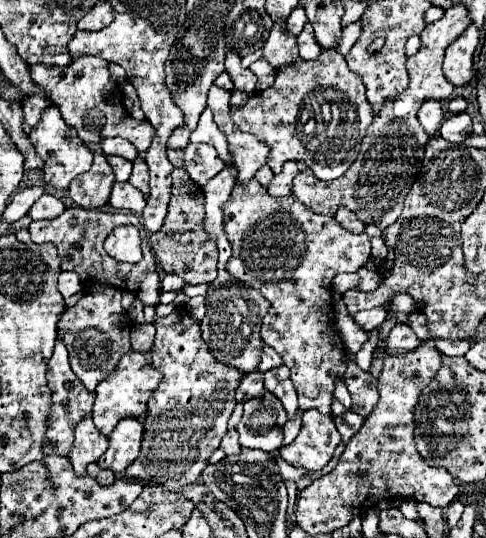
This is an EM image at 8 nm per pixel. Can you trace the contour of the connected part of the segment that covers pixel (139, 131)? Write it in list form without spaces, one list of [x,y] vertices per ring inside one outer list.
[[[79,56],[65,68],[45,68],[35,64],[31,66],[31,78],[39,88],[43,88],[43,92],[51,96],[65,122],[77,130],[79,138],[85,144],[101,142],[101,138],[109,136],[121,136],[129,140],[139,152],[145,152],[155,138],[155,128],[147,120],[135,120],[127,114],[121,102],[121,90],[111,80],[109,62],[99,56]]]

